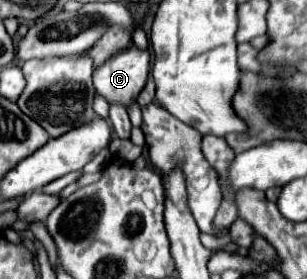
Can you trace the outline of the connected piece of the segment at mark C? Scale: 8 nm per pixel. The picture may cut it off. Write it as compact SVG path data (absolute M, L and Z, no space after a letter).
M129 44L93 70L93 86L107 102L133 102L145 86L151 58L147 50Z

